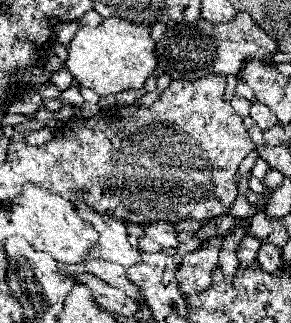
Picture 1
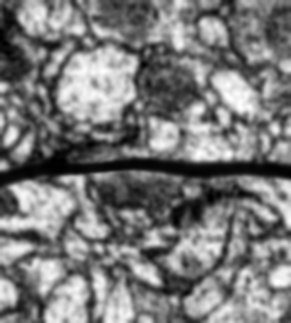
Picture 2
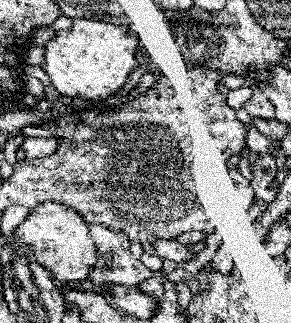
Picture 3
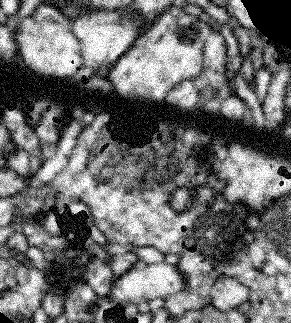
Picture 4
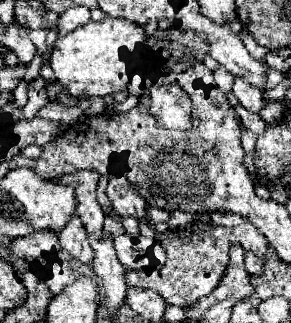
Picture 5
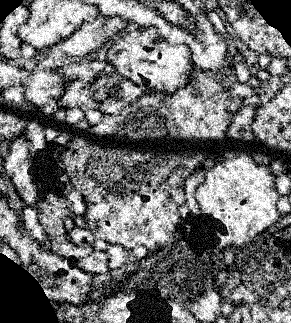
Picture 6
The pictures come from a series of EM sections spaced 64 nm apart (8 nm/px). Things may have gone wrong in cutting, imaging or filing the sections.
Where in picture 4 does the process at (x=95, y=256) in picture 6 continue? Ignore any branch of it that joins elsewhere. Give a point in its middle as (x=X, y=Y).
(x=122, y=263)

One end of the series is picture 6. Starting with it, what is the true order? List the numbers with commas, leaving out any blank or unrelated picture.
6, 3, 1, 4, 2, 5

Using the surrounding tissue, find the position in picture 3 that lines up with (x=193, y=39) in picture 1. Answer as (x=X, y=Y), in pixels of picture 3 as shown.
(x=190, y=29)

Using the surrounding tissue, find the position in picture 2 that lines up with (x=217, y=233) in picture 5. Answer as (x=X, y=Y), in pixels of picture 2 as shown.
(x=223, y=204)

